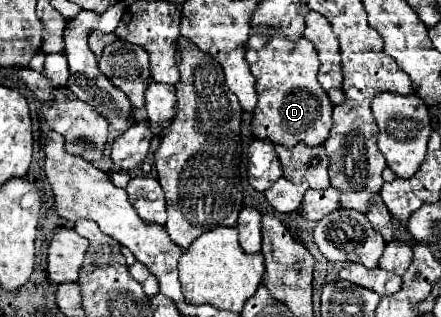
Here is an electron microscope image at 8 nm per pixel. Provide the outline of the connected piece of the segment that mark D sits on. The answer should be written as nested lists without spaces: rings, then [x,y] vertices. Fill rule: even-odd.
[[[252,35],[250,45],[252,47],[246,47],[246,61],[250,65],[252,75],[256,77],[256,93],[258,93],[258,103],[252,111],[254,135],[258,139],[270,139],[272,143],[278,143],[286,149],[298,143],[304,143],[308,147],[322,145],[332,129],[332,103],[316,79],[320,63],[312,43],[304,37],[292,43],[288,39],[280,39],[278,35]]]

